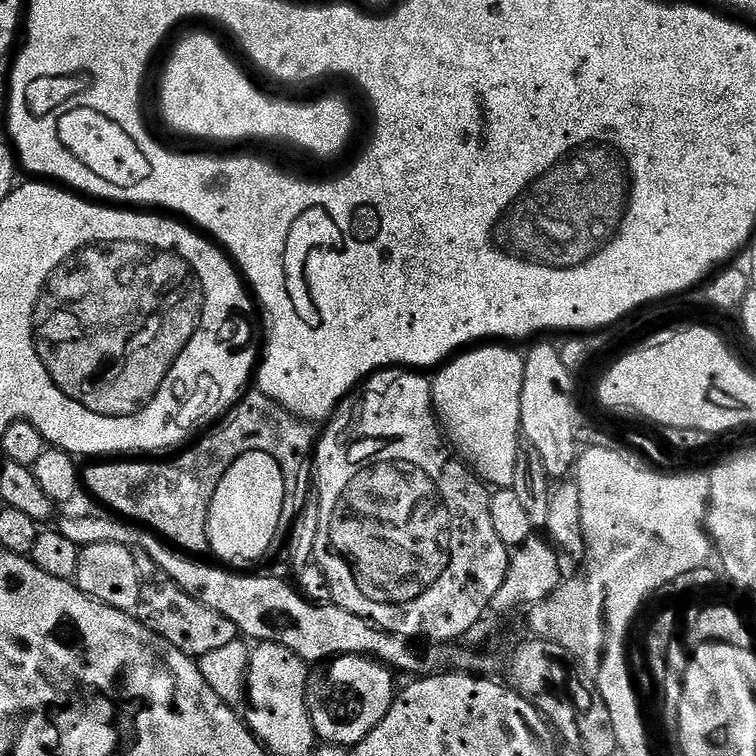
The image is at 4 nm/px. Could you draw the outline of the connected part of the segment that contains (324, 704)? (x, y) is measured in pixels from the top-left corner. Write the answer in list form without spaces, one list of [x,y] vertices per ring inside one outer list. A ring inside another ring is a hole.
[[[337,656],[321,676],[313,675],[308,682],[308,713],[317,737],[328,746],[361,744],[386,718],[398,684],[392,681],[393,669],[370,656]]]

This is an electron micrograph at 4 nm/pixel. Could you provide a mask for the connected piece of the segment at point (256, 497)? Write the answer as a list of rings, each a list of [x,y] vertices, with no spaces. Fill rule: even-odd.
[[[247,452],[239,456],[230,466],[230,470],[226,470],[226,474],[216,483],[216,493],[208,511],[208,547],[211,554],[213,553],[220,560],[225,560],[220,562],[228,566],[252,564],[269,554],[274,532],[281,517],[285,493],[282,470],[273,456],[261,452]]]

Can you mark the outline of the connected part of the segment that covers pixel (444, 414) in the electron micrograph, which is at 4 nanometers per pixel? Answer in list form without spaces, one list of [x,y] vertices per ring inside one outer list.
[[[476,346],[461,351],[430,380],[432,407],[443,435],[462,457],[463,463],[485,485],[496,490],[511,488],[516,461],[522,455],[519,398],[522,396],[525,357],[508,348],[511,347]]]

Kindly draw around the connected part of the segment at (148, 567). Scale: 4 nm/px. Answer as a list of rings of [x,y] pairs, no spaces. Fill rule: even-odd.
[[[144,551],[135,553],[140,571],[140,601],[134,616],[149,632],[155,634],[168,648],[176,648],[184,656],[199,658],[210,654],[210,650],[222,650],[238,638],[237,626],[230,618],[208,609],[199,600],[184,593]]]

